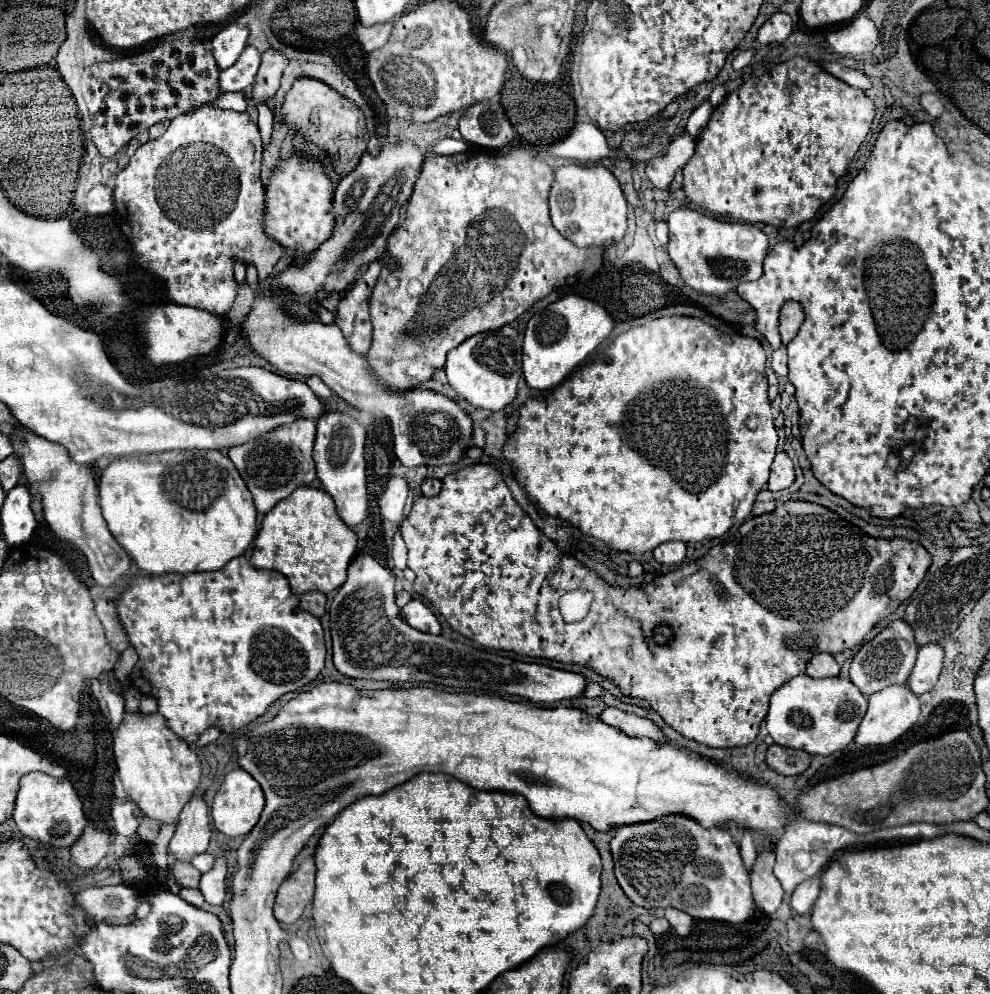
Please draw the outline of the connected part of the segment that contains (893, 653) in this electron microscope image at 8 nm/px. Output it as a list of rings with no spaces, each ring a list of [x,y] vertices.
[[[903,619],[893,621],[855,653],[851,667],[849,667],[849,679],[867,697],[889,685],[905,685],[905,681],[915,665],[917,651],[919,651],[919,647],[913,641],[913,629]]]

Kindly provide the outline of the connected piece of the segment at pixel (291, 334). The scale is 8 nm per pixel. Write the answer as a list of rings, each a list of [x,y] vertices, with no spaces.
[[[246,267],[246,281],[255,293],[255,301],[247,317],[235,329],[245,341],[249,341],[249,349],[281,373],[303,377],[317,375],[353,409],[367,411],[377,419],[387,419],[393,425],[395,455],[405,467],[453,465],[465,457],[469,447],[473,447],[473,421],[453,399],[419,387],[393,391],[381,385],[371,371],[367,357],[349,347],[335,323],[323,325],[319,321],[293,321],[271,293],[259,289],[257,271],[253,267]]]

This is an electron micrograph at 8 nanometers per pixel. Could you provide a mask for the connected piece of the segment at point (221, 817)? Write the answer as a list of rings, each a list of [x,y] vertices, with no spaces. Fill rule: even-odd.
[[[235,769],[231,773],[227,773],[219,793],[215,795],[215,801],[211,805],[211,817],[213,817],[213,825],[217,831],[225,833],[227,837],[235,839],[235,837],[245,837],[255,823],[259,821],[259,815],[263,811],[265,805],[265,795],[259,787],[259,783],[243,769]]]

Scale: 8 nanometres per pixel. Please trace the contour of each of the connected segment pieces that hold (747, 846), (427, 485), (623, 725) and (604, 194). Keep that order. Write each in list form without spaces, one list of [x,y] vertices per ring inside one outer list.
[[[751,831],[741,833],[741,859],[745,863],[745,869],[751,871],[755,865],[757,857],[757,845],[755,845],[755,835]]]
[[[425,479],[421,485],[421,491],[425,497],[435,497],[441,491],[441,481],[439,479]]]
[[[607,707],[601,711],[599,719],[607,725],[613,725],[621,731],[625,731],[627,735],[631,737],[651,737],[655,741],[665,741],[663,733],[659,731],[659,727],[655,723],[651,723],[649,719],[643,719],[643,717],[637,717],[637,715],[629,715],[629,713],[623,713],[619,709],[613,709],[613,707]]]
[[[563,165],[555,171],[549,195],[553,227],[577,247],[609,247],[627,231],[627,201],[615,175],[603,165]]]

